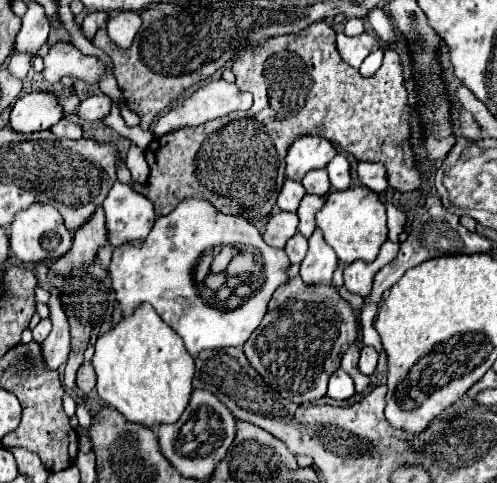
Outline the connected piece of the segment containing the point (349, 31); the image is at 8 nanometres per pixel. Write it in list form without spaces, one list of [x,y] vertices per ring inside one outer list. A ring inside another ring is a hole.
[[[353,18],[345,23],[344,33],[350,37],[358,36],[364,32],[364,20]]]

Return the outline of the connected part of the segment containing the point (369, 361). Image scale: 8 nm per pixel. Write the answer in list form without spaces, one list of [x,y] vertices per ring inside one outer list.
[[[364,345],[360,349],[360,371],[364,375],[372,375],[374,369],[376,369],[376,363],[378,363],[378,353],[374,347],[370,345]]]

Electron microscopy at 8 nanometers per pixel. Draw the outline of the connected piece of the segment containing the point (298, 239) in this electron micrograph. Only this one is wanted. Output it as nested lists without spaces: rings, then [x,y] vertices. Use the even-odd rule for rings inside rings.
[[[296,233],[286,243],[286,255],[290,257],[290,263],[300,263],[306,257],[306,251],[308,251],[308,239],[300,233]]]

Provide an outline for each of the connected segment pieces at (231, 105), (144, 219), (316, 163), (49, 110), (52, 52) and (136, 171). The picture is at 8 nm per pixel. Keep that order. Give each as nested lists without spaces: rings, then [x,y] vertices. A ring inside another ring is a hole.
[[[216,79],[216,81],[210,81],[206,83],[204,87],[200,87],[198,91],[194,91],[194,95],[190,99],[186,99],[182,105],[176,105],[172,107],[168,113],[164,113],[156,127],[154,127],[154,135],[156,137],[162,137],[166,133],[172,133],[180,127],[196,127],[200,123],[206,123],[206,121],[212,121],[212,119],[218,119],[218,117],[224,117],[232,111],[238,111],[238,109],[248,109],[248,105],[252,105],[252,95],[250,93],[244,93],[240,91],[234,83],[228,83],[224,79]]]
[[[122,183],[112,185],[102,207],[106,213],[110,245],[114,247],[132,239],[146,239],[156,219],[152,201]]]
[[[298,137],[286,155],[286,179],[302,181],[308,171],[324,169],[336,155],[334,145],[324,137]]]
[[[26,93],[10,111],[10,127],[16,133],[36,133],[50,129],[62,119],[62,107],[52,93]]]
[[[56,41],[44,57],[44,79],[58,83],[64,75],[86,83],[90,89],[98,89],[100,77],[106,73],[104,63],[98,57],[84,55],[70,41]]]
[[[130,141],[130,149],[126,155],[126,167],[130,169],[134,183],[146,183],[148,181],[148,163],[144,157],[144,149],[140,149],[134,141]]]

